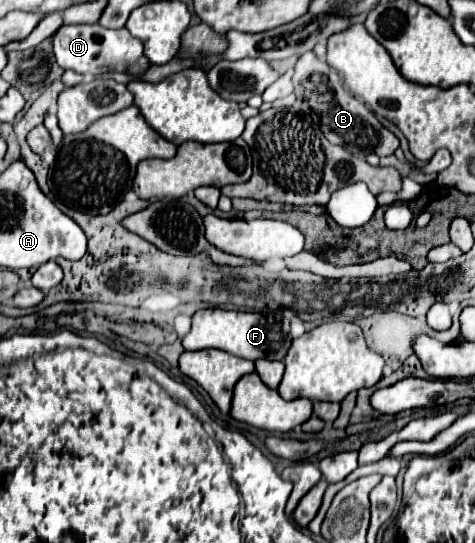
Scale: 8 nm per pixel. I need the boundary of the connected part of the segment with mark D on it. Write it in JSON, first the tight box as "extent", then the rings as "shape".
{"extent":[53,23,149,75],"shape":[[[99,23],[95,25],[63,25],[53,37],[53,51],[57,55],[57,63],[63,69],[73,69],[77,73],[95,73],[101,67],[107,71],[121,71],[139,75],[149,67],[149,59],[143,55],[143,43],[127,29],[105,29]]]}

